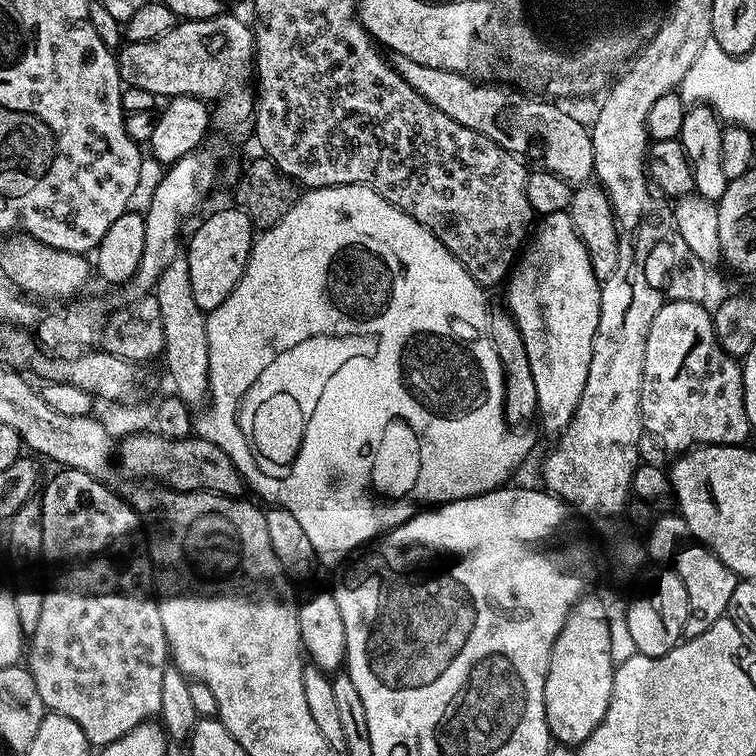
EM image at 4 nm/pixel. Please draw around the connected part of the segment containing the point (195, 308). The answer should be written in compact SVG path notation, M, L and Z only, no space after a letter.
M177 254L162 270L154 294L158 298L158 307L162 313L164 331L164 351L162 361L168 367L168 376L172 379L171 391L190 406L203 405L209 399L208 370L210 356L206 342L206 313L194 302L194 290L190 290L190 266L188 257Z

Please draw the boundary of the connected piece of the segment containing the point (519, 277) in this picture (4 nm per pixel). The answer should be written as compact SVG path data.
M567 211L555 212L543 217L539 222L541 224L535 225L522 255L510 273L510 279L506 284L506 308L521 331L522 341L526 344L526 353L537 391L538 423L540 422L546 431L552 432L551 434L559 434L574 418L574 410L578 410L582 390L586 390L586 374L590 374L590 358L600 313L602 282L594 274L594 266L590 266L590 254L582 238L578 238L574 222L569 218Z

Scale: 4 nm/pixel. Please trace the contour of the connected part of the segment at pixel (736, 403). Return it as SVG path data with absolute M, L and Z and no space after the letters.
M668 300L661 303L646 338L646 362L642 362L640 423L671 454L683 454L705 444L743 445L750 435L744 405L744 369L737 357L726 354L716 341L712 312L703 303Z

